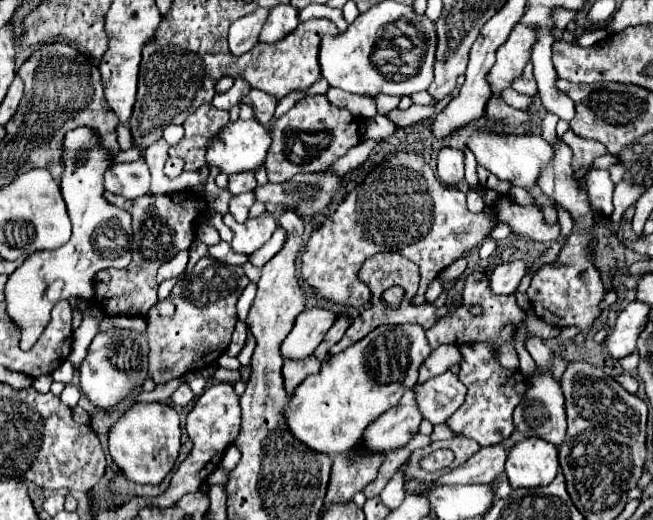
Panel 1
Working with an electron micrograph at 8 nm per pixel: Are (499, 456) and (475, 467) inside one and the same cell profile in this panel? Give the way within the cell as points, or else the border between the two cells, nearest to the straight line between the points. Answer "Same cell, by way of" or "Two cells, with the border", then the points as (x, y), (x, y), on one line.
Same cell, by way of (489, 461)

